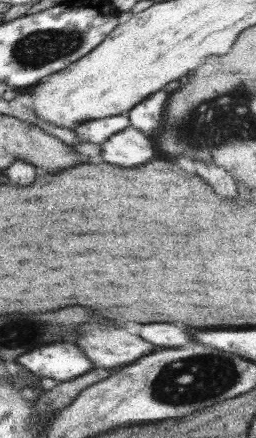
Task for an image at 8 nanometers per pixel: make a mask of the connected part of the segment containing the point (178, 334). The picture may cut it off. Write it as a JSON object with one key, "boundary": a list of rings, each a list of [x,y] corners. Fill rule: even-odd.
{"boundary":[[[153,322],[153,324],[137,324],[137,326],[141,326],[137,334],[155,346],[172,349],[175,346],[179,348],[193,342],[193,334],[189,330],[173,326],[173,324]]]}

